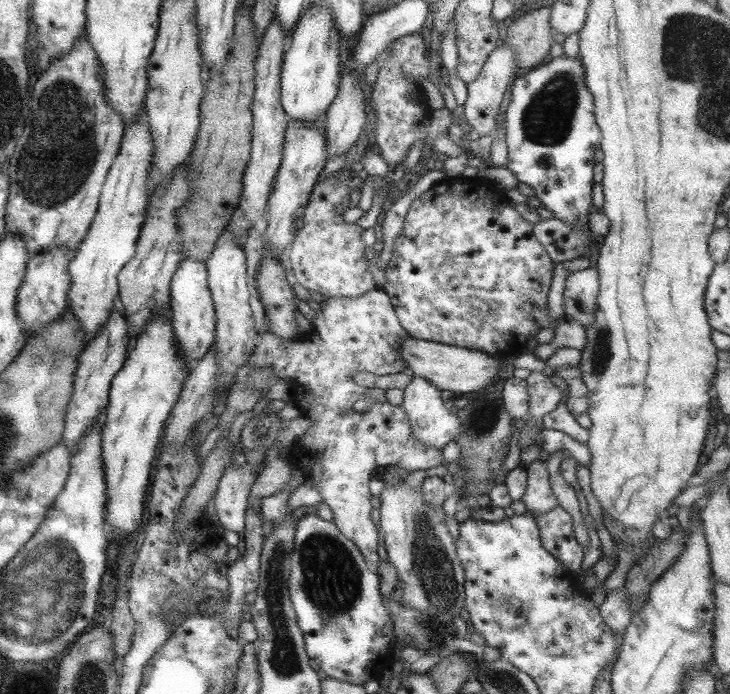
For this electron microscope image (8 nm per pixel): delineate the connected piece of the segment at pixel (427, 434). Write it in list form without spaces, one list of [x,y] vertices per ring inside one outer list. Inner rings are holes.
[[[411,375],[411,380],[403,389],[400,406],[403,408],[404,414],[407,414],[413,438],[423,446],[431,446],[431,448],[442,450],[443,446],[447,442],[455,440],[457,433],[461,431],[461,424],[457,420],[456,413],[452,413],[445,408],[440,398],[440,390],[437,390],[437,386],[433,386],[429,380],[425,380],[421,376]]]

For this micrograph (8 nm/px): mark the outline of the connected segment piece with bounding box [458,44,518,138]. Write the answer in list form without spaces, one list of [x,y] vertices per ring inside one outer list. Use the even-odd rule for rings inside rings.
[[[502,46],[496,47],[480,69],[480,73],[473,82],[466,84],[466,101],[458,110],[464,122],[471,128],[475,137],[488,136],[496,128],[495,115],[497,114],[501,98],[505,90],[509,90],[510,84],[517,76],[517,68],[514,64],[512,51]]]

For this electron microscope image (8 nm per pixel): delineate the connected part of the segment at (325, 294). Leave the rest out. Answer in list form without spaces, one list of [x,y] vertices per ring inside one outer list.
[[[337,172],[328,174],[324,180],[321,180],[313,186],[309,194],[309,200],[303,208],[301,215],[303,225],[301,229],[297,229],[295,238],[291,242],[289,248],[289,261],[291,262],[291,272],[294,275],[294,281],[298,282],[307,290],[315,290],[319,292],[323,299],[343,297],[357,298],[365,292],[377,288],[373,282],[373,275],[367,270],[368,260],[364,254],[364,244],[361,238],[363,228],[354,224],[346,223],[343,220],[343,211],[337,212],[338,204],[344,205],[346,210],[349,207],[348,183],[351,179],[350,172],[343,174],[341,178],[337,176]]]

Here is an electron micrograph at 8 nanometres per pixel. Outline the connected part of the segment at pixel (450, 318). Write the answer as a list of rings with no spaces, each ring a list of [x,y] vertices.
[[[469,178],[461,186],[455,180],[439,182],[411,201],[401,232],[393,240],[382,290],[389,296],[395,316],[409,337],[489,355],[510,352],[513,356],[541,328],[556,323],[547,315],[546,305],[554,263],[531,234],[531,223],[515,211],[509,200],[481,200],[473,202],[473,206],[455,206],[459,190],[465,192],[465,198],[471,196],[472,180]]]

